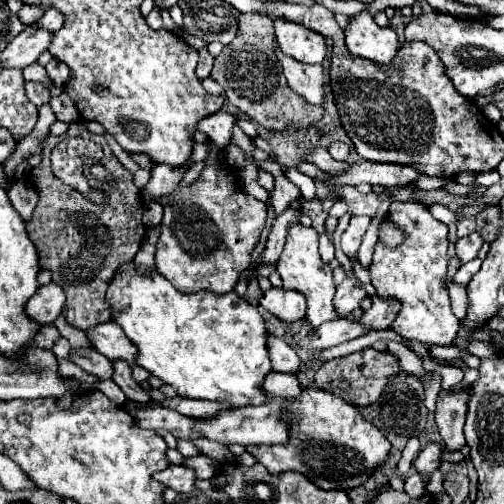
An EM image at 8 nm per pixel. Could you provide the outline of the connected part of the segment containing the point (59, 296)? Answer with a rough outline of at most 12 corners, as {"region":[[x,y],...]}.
{"region":[[56,283],[40,287],[24,311],[38,325],[60,315],[64,291]]}

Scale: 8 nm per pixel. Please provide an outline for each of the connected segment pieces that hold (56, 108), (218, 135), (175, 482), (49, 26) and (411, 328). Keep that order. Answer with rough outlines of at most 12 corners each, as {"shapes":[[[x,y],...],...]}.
{"shapes":[[[66,93],[50,101],[58,121],[78,119],[74,103]],[[216,111],[196,125],[218,147],[228,147],[234,117]],[[170,465],[152,475],[178,493],[194,489],[196,475],[186,465]],[[46,9],[34,21],[36,29],[56,33],[64,25],[64,15],[56,9]],[[392,203],[398,247],[378,239],[370,277],[402,305],[392,329],[448,347],[460,329],[446,287],[448,227]]]}

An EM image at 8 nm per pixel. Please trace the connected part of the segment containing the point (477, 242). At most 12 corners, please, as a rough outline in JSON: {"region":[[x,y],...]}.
{"region":[[476,231],[456,241],[460,263],[476,259],[482,243]]}

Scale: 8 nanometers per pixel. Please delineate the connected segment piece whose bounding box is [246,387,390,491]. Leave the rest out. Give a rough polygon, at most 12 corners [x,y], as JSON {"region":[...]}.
{"region":[[302,387],[288,443],[248,445],[272,475],[352,489],[388,439],[342,397]]}

